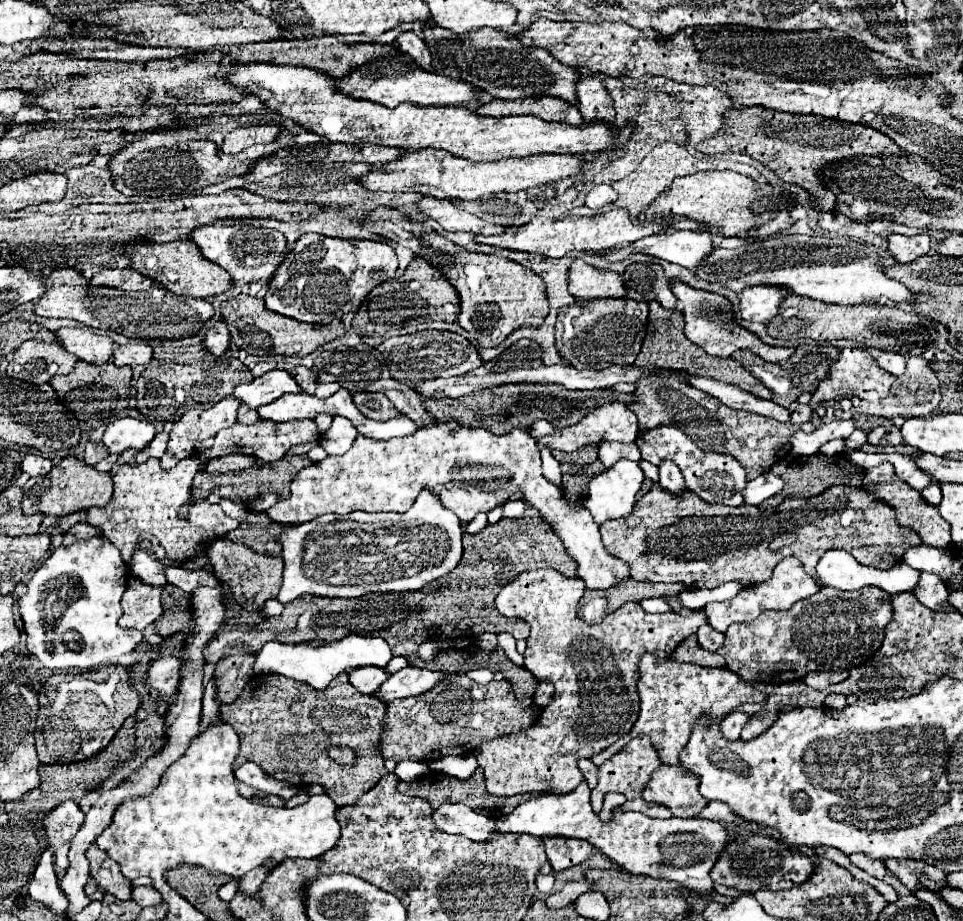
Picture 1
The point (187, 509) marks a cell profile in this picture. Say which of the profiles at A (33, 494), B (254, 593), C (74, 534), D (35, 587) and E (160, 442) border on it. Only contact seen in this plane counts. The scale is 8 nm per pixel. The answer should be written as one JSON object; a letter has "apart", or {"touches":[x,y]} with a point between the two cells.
{"A":{"touches":[109,499]},"B":{"touches":[213,542]},"C":{"touches":[94,526]},"D":{"touches":[117,548]},"E":{"touches":[138,462]}}

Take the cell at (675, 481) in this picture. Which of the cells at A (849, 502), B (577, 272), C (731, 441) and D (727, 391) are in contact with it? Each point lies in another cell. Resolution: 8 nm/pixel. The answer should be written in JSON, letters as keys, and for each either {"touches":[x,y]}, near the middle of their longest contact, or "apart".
{"A":{"touches":[669,491]},"B":"apart","C":"apart","D":"apart"}

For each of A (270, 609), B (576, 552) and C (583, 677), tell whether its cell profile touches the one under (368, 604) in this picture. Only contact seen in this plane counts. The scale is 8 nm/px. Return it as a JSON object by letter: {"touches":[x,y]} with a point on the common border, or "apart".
{"A":{"touches":[278,614]},"B":{"touches":[557,536]},"C":{"touches":[512,580]}}

